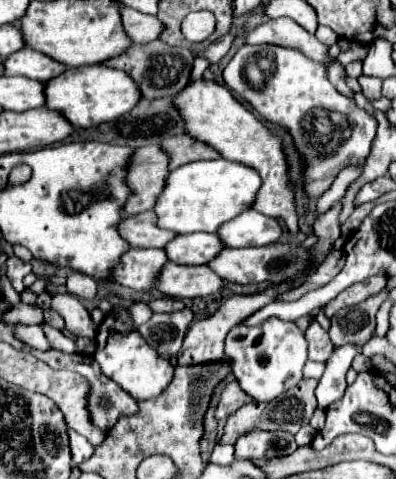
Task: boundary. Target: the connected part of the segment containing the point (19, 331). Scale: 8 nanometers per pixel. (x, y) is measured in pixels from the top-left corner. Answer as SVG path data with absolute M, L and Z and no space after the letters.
M20 323L20 325L16 325L16 337L20 341L24 341L32 349L38 349L38 351L52 349L52 345L46 339L46 335L44 335L44 331L42 331L40 325L22 325Z

